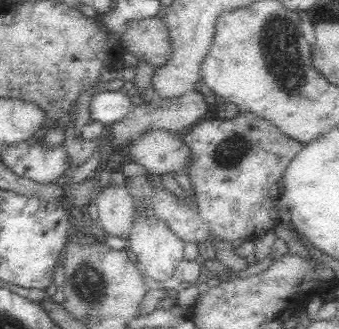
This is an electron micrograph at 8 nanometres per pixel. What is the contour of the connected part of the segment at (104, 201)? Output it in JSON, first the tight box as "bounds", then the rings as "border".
{"bounds":[93,183,133,239],"border":[[[109,183],[97,191],[93,200],[98,208],[98,221],[101,226],[119,238],[127,239],[133,224],[133,203],[125,187]]]}

